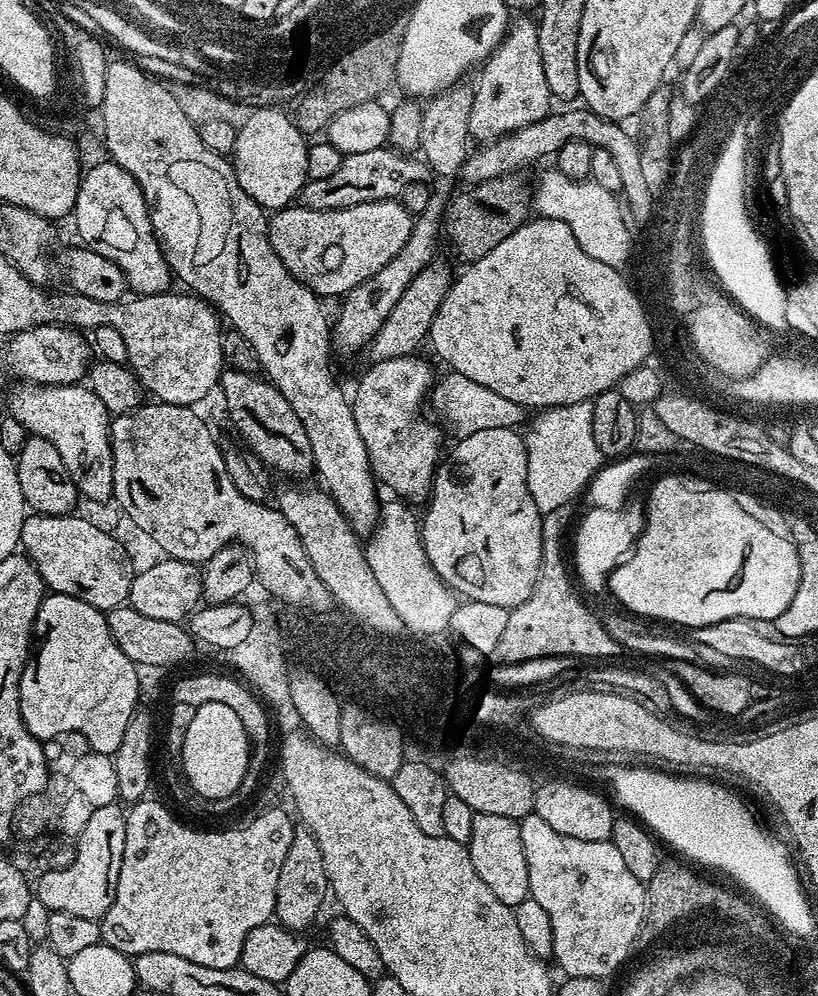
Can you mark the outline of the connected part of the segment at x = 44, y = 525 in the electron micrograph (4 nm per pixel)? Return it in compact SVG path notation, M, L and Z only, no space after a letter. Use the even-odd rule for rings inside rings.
M25 515L20 543L44 579L48 592L82 598L82 602L90 602L90 606L106 614L127 601L134 567L128 561L123 546L110 533L103 532L94 521L80 515Z

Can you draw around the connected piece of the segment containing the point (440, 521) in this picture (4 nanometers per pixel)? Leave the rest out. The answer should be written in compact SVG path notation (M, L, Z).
M495 428L478 430L478 434L461 436L455 443L456 445L449 452L447 449L446 455L436 469L436 477L432 480L432 495L428 497L426 507L423 509L424 516L422 512L420 537L426 550L426 558L432 569L439 574L440 579L452 589L453 593L461 597L464 595L465 601L490 602L490 606L502 606L511 610L526 602L526 598L530 598L540 577L542 566L542 513L538 510L538 506L534 506L534 498L528 489L528 451L524 445L524 436L514 428Z

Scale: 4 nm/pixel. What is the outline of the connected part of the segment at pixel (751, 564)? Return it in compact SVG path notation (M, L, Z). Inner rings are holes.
M661 478L655 481L652 489L648 492L648 504L646 503L646 519L644 522L644 533L636 541L636 547L632 549L630 555L621 560L618 567L612 569L607 577L606 584L612 587L612 592L629 608L629 613L637 612L640 616L653 616L656 620L669 620L672 624L688 624L689 629L701 628L714 622L722 622L726 618L738 618L744 616L748 620L757 622L774 622L786 606L790 606L790 598L794 598L794 590L798 590L800 581L800 563L796 553L796 545L791 540L780 538L769 531L766 526L762 526L759 520L751 517L735 501L731 491L710 488L691 488L684 486L682 482L664 482Z

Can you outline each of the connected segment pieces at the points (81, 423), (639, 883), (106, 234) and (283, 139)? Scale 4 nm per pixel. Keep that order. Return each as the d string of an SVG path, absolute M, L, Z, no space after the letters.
M27 382L13 383L12 393L8 396L7 411L14 418L18 418L18 422L22 422L22 426L26 426L29 434L46 438L46 442L50 442L54 446L54 450L58 450L58 455L62 458L62 462L66 465L66 470L70 470L70 478L74 478L77 493L81 497L84 496L88 500L104 500L112 496L112 483L114 482L114 470L112 469L112 433L110 431L110 413L106 410L106 406L102 406L102 401L98 399L98 394L94 394L92 389L79 384L30 384Z
M534 814L519 821L519 826L522 834L522 854L526 854L526 870L530 874L529 897L534 902L538 902L538 906L542 906L542 910L546 910L547 916L550 917L550 926L554 934L551 959L556 960L557 966L564 971L563 975L565 977L594 978L595 980L608 978L611 972L616 972L623 966L624 959L637 947L636 939L640 928L643 926L644 915L646 914L647 894L645 892L645 881L634 878L634 873L626 866L618 846L614 846L611 840L586 842L583 838L569 838L567 834L558 834L558 830L554 830L547 822L542 822L542 818L538 818Z
M111 160L100 162L89 169L87 167L80 180L78 198L76 199L75 206L72 211L72 219L73 218L76 224L76 230L81 238L79 241L83 243L85 247L94 250L98 254L101 254L102 258L110 258L110 262L117 264L122 270L124 280L128 284L129 289L131 289L136 296L158 295L160 293L167 293L169 291L170 286L168 286L168 283L173 283L173 274L168 268L168 263L164 257L164 251L161 250L160 243L157 242L157 238L153 233L153 226L149 220L148 207L145 204L145 196L142 194L141 187L138 186L137 180L128 171L123 170L117 163L114 163Z
M257 108L249 111L244 123L236 129L236 145L230 157L236 181L254 202L265 210L287 208L299 197L309 179L306 154L309 141L280 108Z

